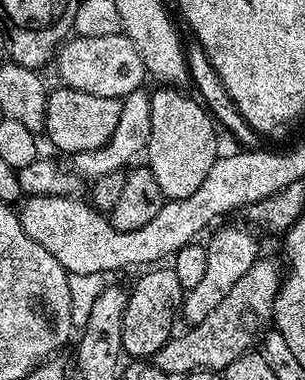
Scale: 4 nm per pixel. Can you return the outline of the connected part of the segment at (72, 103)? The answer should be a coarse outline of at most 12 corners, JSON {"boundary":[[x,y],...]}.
{"boundary":[[49,90],[43,134],[68,157],[110,141],[121,100]]}

